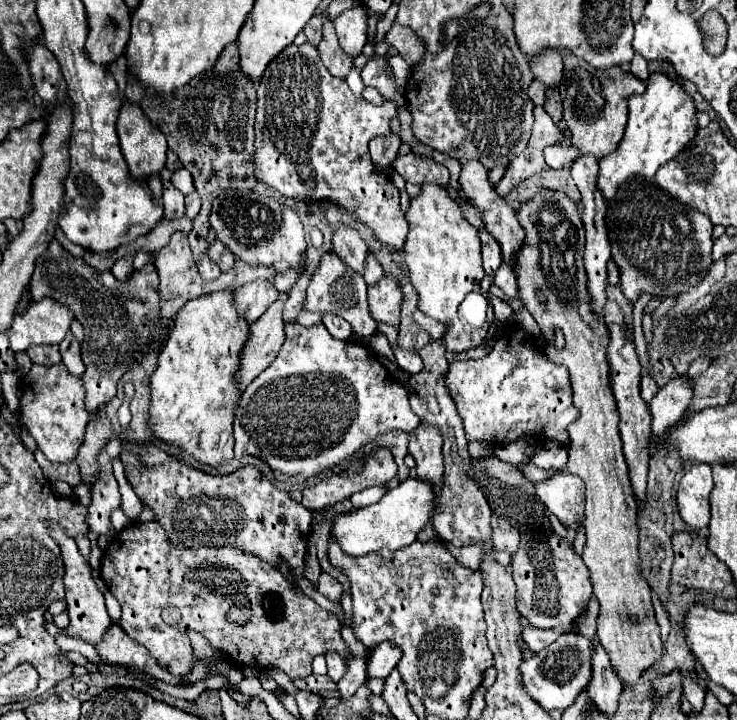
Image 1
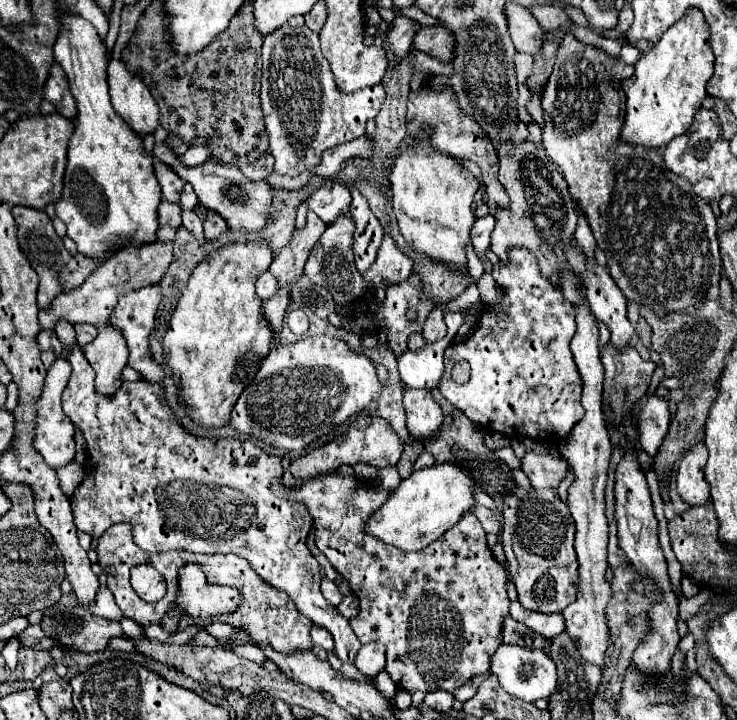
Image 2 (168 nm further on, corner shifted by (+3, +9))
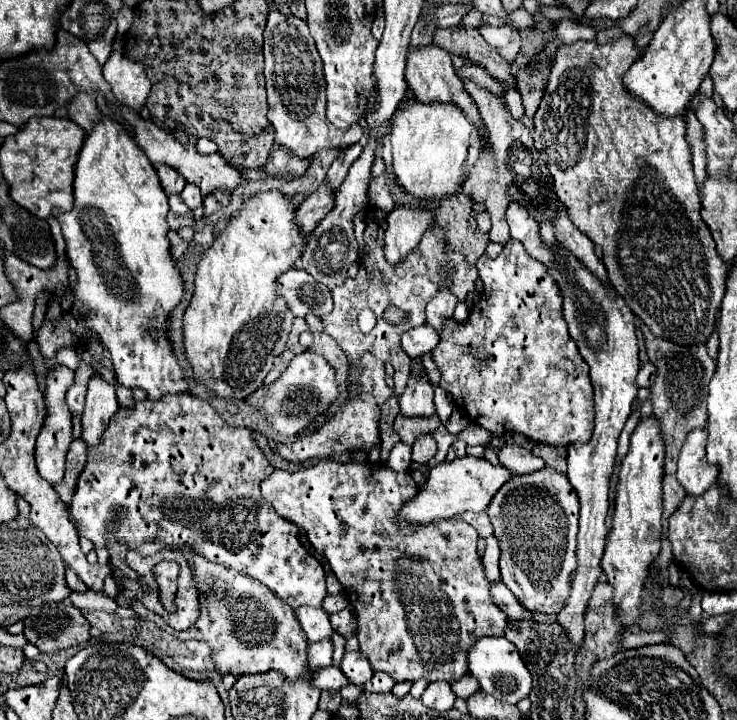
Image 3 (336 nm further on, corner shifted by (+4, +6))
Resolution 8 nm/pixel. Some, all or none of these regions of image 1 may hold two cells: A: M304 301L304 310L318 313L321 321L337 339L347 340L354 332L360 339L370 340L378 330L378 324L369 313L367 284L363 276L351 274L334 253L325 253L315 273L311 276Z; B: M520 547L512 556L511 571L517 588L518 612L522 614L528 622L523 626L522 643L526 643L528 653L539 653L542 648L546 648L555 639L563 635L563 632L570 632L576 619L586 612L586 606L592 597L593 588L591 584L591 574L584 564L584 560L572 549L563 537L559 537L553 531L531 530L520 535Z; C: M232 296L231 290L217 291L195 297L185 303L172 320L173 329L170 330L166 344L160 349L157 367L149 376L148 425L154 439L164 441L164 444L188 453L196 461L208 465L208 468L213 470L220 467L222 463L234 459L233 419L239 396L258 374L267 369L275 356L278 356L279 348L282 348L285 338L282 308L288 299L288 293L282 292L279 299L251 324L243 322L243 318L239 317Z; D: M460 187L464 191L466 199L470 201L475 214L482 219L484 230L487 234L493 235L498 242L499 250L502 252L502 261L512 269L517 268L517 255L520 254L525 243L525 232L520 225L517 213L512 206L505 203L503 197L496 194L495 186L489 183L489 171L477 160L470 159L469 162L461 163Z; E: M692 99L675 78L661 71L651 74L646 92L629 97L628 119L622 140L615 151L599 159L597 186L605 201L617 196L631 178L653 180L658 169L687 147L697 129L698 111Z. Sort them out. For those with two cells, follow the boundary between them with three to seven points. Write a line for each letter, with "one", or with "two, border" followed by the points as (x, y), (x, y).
A: two, border (322, 316), (327, 313), (340, 315), (353, 331)
B: two, border (528, 625), (538, 628), (559, 629), (562, 632)
C: two, border (249, 324), (246, 337), (238, 351), (237, 368), (232, 378), (232, 382), (240, 394)
D: one
E: one

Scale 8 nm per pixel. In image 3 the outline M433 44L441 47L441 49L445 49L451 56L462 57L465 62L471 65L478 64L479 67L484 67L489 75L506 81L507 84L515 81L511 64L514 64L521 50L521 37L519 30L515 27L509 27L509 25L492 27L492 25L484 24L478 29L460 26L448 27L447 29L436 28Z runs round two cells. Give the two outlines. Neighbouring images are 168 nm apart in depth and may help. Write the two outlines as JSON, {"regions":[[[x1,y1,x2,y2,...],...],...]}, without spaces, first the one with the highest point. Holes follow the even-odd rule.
{"regions":[[[484,24,480,26,479,31,499,55,510,64,514,64,521,50,521,37,517,28,509,27,509,25,492,27,492,25]],[[460,26,436,28,433,44,445,49,451,56,462,57,471,65,478,64,479,67,484,67,489,75,506,81,507,84,515,81,510,62,488,44,480,34,479,28]]]}

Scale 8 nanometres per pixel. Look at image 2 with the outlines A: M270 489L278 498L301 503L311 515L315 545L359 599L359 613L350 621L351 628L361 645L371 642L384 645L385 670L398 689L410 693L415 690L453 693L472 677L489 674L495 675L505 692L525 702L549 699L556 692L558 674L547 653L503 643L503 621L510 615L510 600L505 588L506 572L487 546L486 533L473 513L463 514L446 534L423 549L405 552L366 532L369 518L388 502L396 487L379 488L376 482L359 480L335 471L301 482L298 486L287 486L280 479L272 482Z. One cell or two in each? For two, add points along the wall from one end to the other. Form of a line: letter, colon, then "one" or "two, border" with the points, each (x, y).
A: two, border (503, 644), (501, 643), (489, 655), (489, 673)

